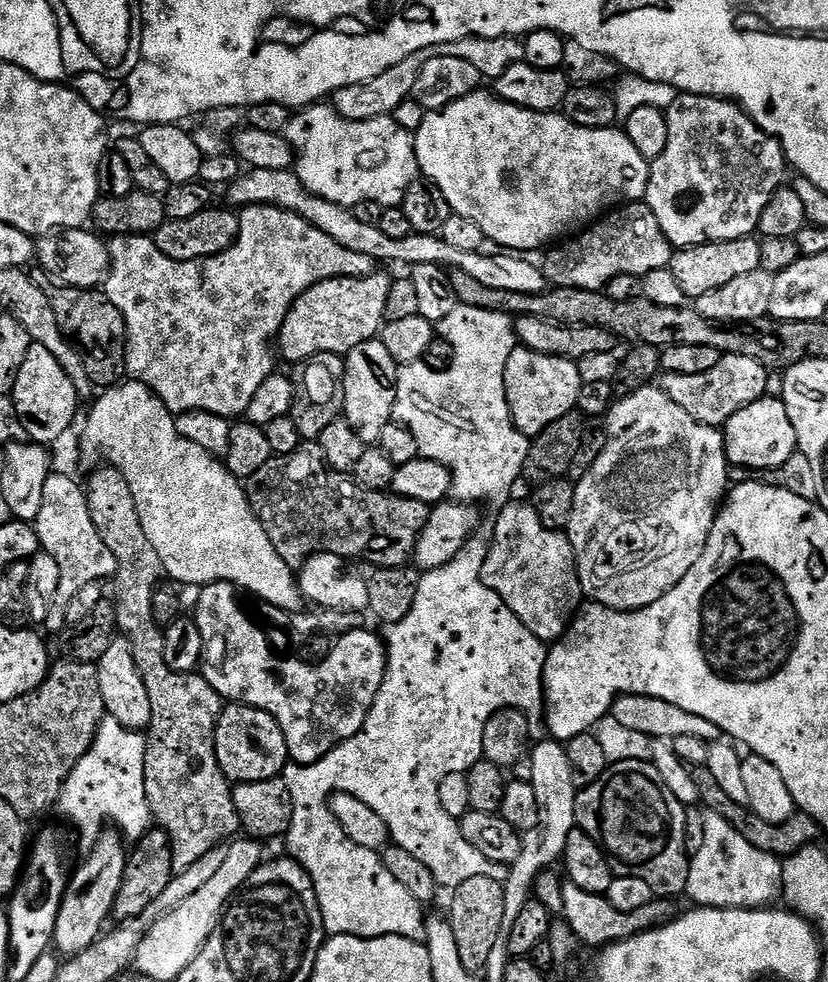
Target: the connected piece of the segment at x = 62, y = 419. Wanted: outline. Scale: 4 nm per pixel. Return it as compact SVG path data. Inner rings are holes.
M32 344L26 353L26 362L22 362L22 370L18 370L18 382L14 382L11 394L18 418L24 427L23 435L31 443L52 446L68 432L68 427L76 420L76 387L62 366L58 366L58 358L46 350L46 346Z

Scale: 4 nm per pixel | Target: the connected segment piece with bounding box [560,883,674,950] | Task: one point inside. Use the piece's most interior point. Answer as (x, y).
(591, 918)

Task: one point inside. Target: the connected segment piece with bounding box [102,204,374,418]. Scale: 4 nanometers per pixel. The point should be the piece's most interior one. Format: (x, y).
(201, 333)

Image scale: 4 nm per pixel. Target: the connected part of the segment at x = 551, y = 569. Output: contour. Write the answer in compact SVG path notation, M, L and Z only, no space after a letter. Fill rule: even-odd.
M532 502L508 504L496 520L496 537L491 537L488 545L480 581L490 586L490 590L494 590L494 594L498 594L498 598L502 598L502 602L506 602L506 606L510 606L510 610L518 614L522 626L526 626L530 634L545 642L555 642L568 631L572 617L582 607L580 575L576 573L577 555L573 541L569 540L563 531L548 529L543 525L542 518L536 513Z

